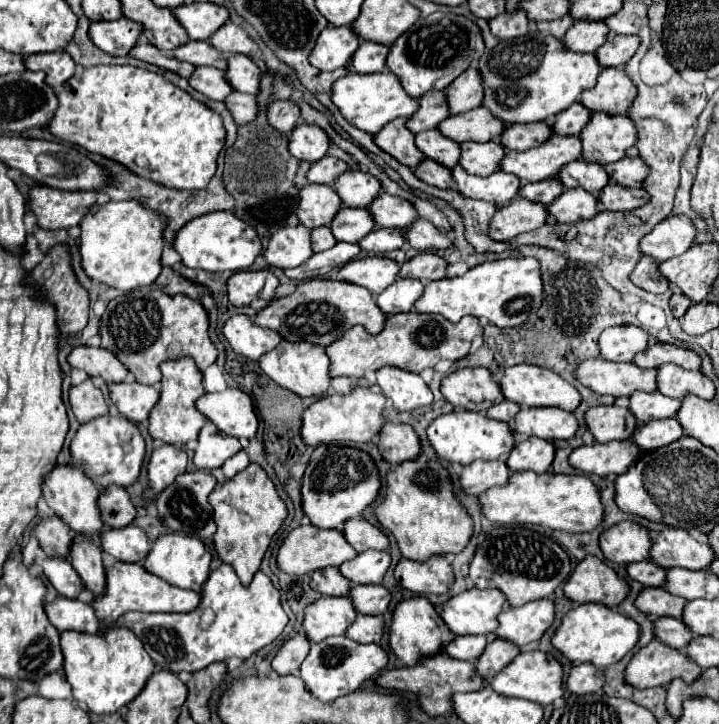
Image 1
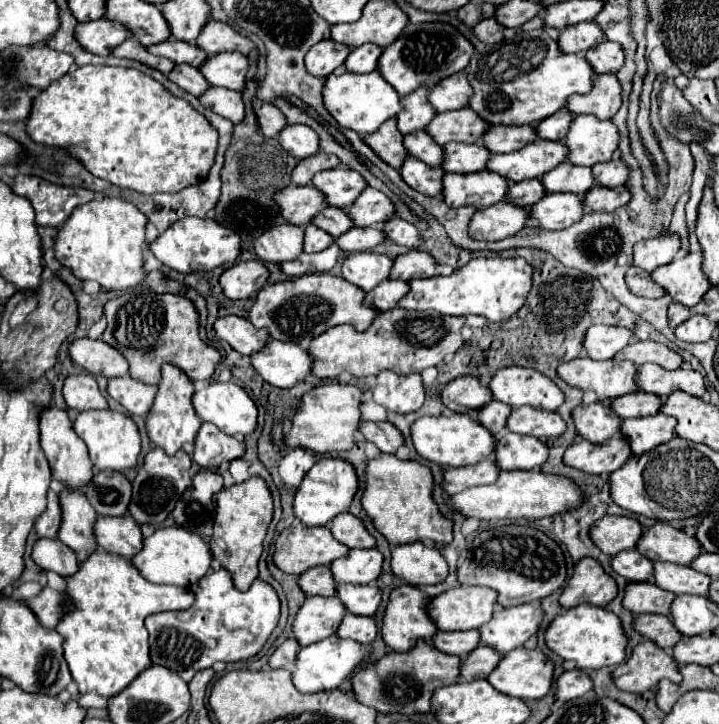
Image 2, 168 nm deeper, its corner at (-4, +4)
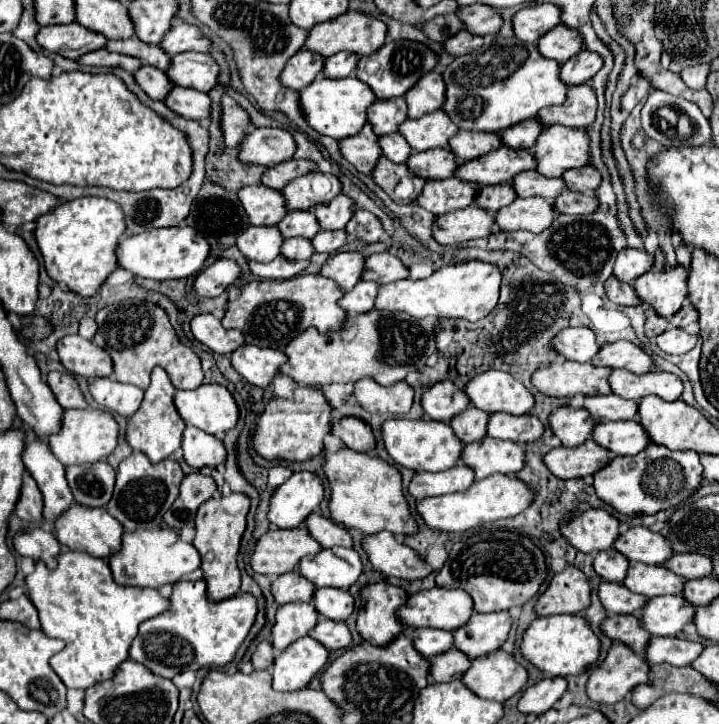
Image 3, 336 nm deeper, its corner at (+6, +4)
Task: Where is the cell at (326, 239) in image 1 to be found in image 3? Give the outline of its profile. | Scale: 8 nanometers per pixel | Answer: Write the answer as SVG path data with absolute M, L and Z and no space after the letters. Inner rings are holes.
M292 237L292 239L286 239L282 245L282 255L292 261L310 259L312 253L314 253L314 247L312 247L312 241L308 241L308 239Z

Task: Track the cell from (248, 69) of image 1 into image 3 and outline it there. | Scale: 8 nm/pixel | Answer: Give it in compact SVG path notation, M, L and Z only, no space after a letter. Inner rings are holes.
M178 53L172 57L172 67L168 69L168 77L174 85L192 87L198 91L212 91L218 85L220 65L214 61L210 53Z

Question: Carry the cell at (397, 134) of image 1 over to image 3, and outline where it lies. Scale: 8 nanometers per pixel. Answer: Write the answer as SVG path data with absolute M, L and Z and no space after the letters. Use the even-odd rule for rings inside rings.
M366 123L366 127L356 137L340 139L342 155L360 171L370 175L372 167L376 167L376 159L380 159L380 143L378 135L372 131L372 125Z

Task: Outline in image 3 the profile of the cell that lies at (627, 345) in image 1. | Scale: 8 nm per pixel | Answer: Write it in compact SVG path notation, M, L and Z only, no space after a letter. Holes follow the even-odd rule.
M566 327L552 339L552 347L564 355L570 361L586 363L590 361L598 351L600 343L596 339L596 333L588 327Z

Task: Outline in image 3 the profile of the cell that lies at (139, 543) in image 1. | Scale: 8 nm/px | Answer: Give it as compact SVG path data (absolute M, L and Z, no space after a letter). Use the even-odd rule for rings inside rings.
M76 503L56 521L54 529L56 529L56 539L64 547L70 547L72 551L86 551L86 553L102 557L102 559L110 559L122 547L124 529L104 509L90 509L90 507L84 507L84 505Z

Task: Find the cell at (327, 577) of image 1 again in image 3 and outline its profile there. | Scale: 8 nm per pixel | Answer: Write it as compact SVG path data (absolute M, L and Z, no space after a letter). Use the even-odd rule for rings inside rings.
M296 571L284 573L272 583L272 595L280 605L294 601L312 601L312 591L312 583L308 583L308 579L302 579L302 575Z

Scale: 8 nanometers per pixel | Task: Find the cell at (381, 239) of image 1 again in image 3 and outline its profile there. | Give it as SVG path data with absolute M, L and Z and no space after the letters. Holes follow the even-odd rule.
M320 231L320 235L316 235L312 239L312 245L318 253L336 253L346 245L346 231Z

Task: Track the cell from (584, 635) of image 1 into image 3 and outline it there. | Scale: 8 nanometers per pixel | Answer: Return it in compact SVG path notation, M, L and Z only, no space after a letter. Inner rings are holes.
M552 615L538 617L530 623L522 639L522 655L548 675L580 675L584 669L594 665L600 657L600 639L594 635L590 621L582 615Z

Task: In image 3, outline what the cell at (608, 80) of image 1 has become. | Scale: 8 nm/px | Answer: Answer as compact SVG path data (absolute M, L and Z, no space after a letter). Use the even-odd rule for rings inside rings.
M582 83L580 87L568 87L568 97L564 105L546 107L538 113L538 119L544 125L566 125L566 127L590 127L596 119L596 91Z

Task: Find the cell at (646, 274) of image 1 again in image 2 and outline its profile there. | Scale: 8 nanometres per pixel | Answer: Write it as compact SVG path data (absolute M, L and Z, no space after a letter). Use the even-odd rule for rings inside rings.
M630 267L626 273L626 285L630 287L630 291L638 297L648 297L648 299L658 299L664 295L664 289L658 287L650 273L646 271L638 271L636 267Z

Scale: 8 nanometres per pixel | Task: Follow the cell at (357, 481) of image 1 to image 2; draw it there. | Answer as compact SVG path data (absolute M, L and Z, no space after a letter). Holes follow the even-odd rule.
M320 459L304 477L300 483L296 497L294 497L294 515L304 525L328 525L334 515L346 511L352 503L352 497L356 493L358 479L354 473L354 467L342 459Z

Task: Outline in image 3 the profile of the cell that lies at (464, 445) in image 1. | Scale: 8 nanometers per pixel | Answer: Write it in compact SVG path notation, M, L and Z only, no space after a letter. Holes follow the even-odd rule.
M388 419L382 425L382 437L390 457L396 463L414 471L446 471L462 459L464 445L460 443L460 439L456 439L456 433L452 431L450 423L444 421Z

